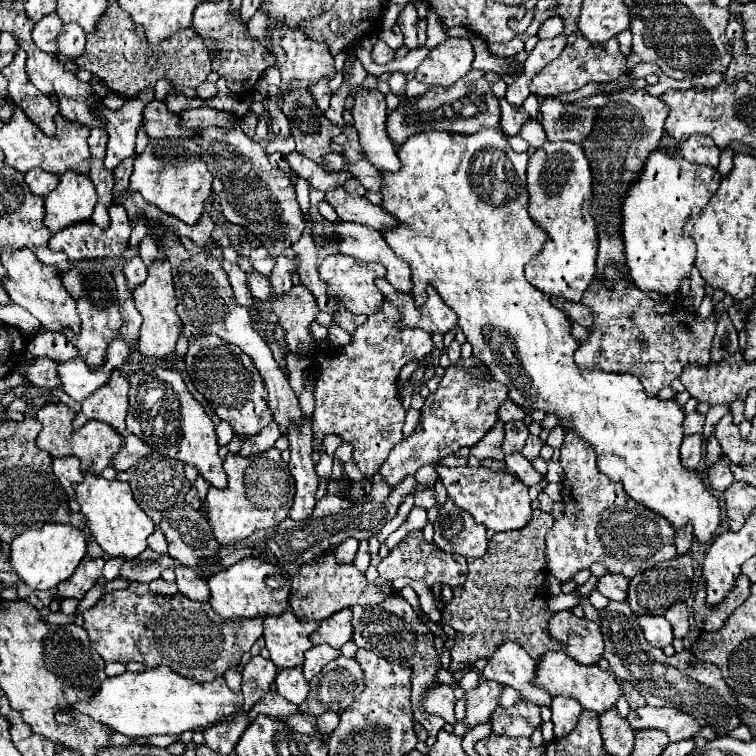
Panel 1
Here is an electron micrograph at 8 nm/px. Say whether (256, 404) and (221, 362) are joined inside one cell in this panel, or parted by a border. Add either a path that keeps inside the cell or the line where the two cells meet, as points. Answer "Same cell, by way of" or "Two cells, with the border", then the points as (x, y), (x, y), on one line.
Same cell, by way of (254, 397), (247, 376)

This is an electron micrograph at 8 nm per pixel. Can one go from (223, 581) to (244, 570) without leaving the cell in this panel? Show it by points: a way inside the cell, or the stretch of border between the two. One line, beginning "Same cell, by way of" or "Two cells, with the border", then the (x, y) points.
Same cell, by way of (234, 581)

